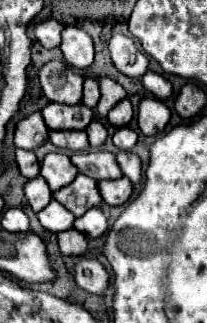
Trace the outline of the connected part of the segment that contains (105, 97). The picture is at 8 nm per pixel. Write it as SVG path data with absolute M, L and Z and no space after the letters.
M108 77L100 79L100 81L98 81L98 87L100 87L100 101L98 101L98 105L96 105L96 115L98 115L98 117L106 117L108 111L110 111L120 99L126 97L126 91L122 89L120 83L116 83L114 79L108 79Z

